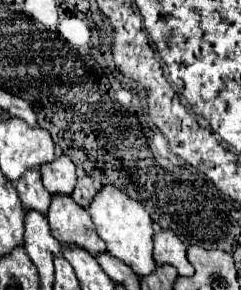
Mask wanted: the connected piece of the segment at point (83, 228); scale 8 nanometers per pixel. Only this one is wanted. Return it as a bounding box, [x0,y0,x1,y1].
[48,198,106,256]

